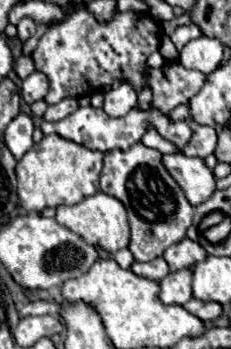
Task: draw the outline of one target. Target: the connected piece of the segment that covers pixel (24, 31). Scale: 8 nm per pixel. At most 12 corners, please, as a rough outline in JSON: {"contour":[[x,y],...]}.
{"contour":[[23,18],[17,24],[19,40],[27,42],[37,32],[33,20]]}

